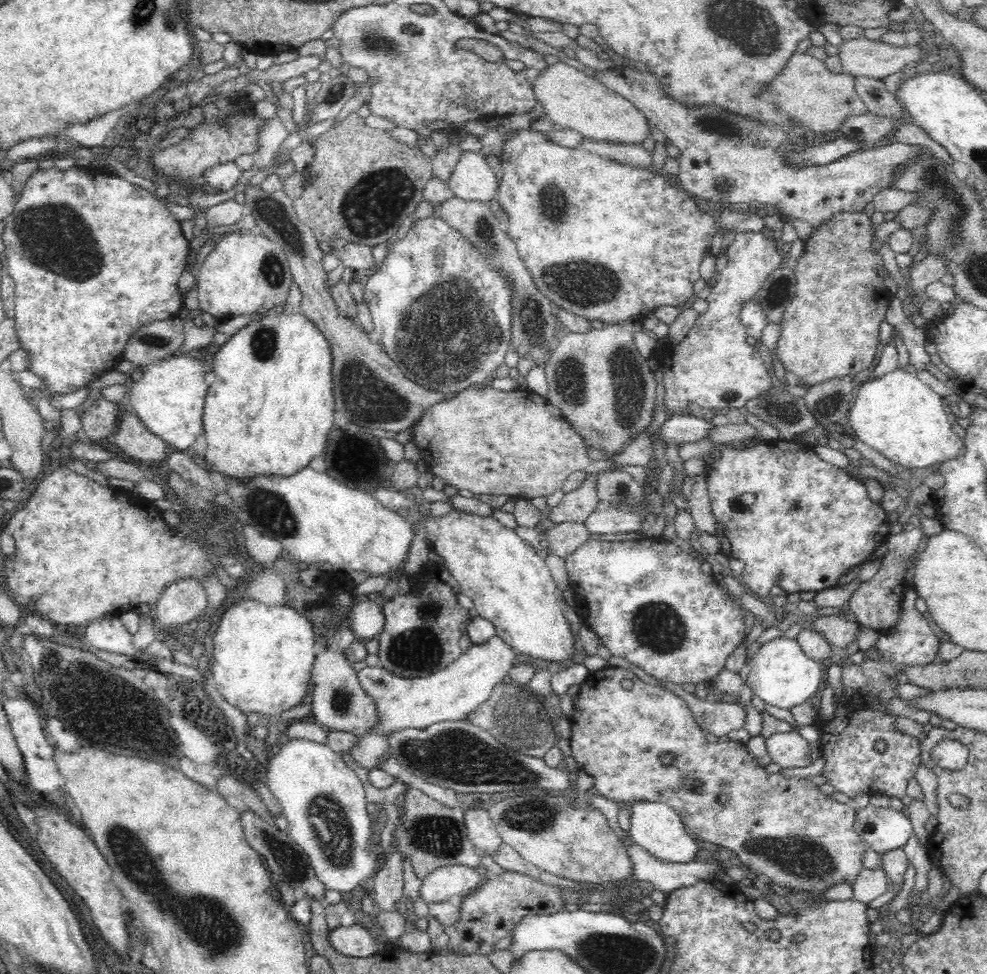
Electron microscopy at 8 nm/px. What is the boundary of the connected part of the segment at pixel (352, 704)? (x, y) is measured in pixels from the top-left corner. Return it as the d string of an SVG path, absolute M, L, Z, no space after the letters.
M347 614L341 621L341 628L328 640L327 649L317 655L312 668L313 696L312 696L312 720L329 730L349 732L354 736L362 738L378 724L378 707L374 697L368 695L358 681L357 672L354 671L352 663L346 659L344 650L352 642L358 640L349 624Z

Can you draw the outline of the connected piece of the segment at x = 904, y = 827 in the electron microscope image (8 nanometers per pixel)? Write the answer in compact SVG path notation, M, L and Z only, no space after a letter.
M874 805L857 808L853 829L880 854L903 847L913 835L913 824L904 811Z

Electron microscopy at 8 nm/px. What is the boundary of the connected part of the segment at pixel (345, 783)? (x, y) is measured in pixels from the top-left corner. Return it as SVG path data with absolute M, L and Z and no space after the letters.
M294 738L272 756L270 767L266 772L267 787L281 804L288 825L287 833L308 855L316 876L326 888L340 893L350 892L356 886L369 886L374 874L380 868L379 856L368 852L372 834L371 815L366 810L366 797L362 782L356 772L344 763L328 744L318 744L303 738Z

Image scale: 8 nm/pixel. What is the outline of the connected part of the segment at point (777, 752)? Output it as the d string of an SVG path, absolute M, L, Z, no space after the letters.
M774 732L765 742L772 761L782 769L804 768L813 763L810 759L810 743L798 732Z

